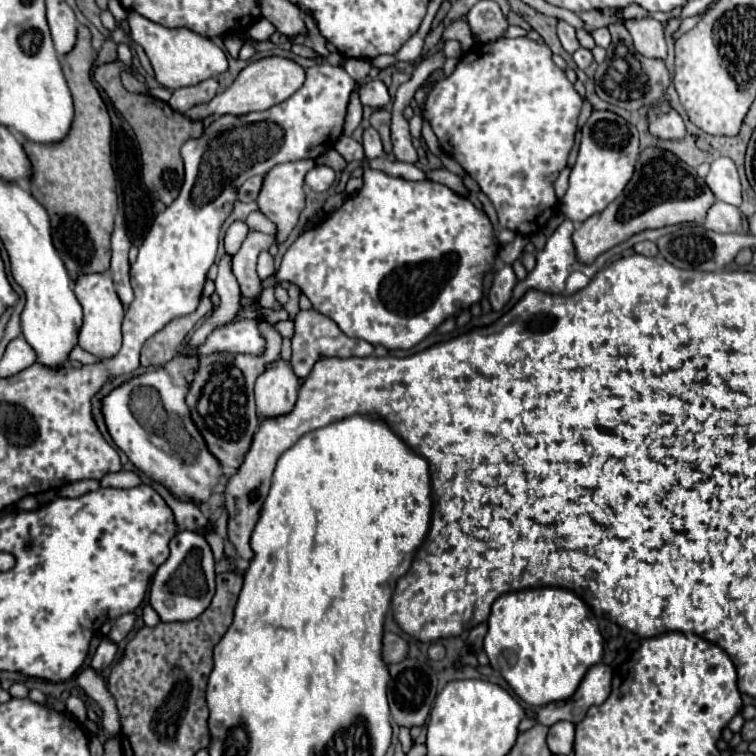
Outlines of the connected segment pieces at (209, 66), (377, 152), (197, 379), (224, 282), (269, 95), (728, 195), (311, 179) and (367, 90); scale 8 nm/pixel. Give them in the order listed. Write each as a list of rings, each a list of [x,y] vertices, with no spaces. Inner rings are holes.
[[[128,12],[128,26],[130,26],[130,38],[136,44],[140,44],[146,56],[150,58],[154,68],[154,78],[158,80],[158,84],[162,84],[168,90],[176,90],[176,88],[198,84],[208,78],[216,78],[228,68],[224,50],[220,50],[210,38],[200,36],[188,28],[166,28],[162,24],[144,18],[138,12]]]
[[[366,128],[362,134],[362,146],[364,146],[364,154],[368,160],[382,156],[382,142],[380,142],[380,134],[374,128]]]
[[[260,320],[260,334],[266,340],[264,354],[252,356],[252,354],[216,352],[202,356],[186,394],[190,418],[192,422],[196,422],[196,428],[200,430],[210,454],[220,462],[220,468],[226,476],[230,476],[242,464],[242,456],[250,448],[252,436],[258,430],[254,382],[258,374],[264,370],[264,364],[280,358],[282,336],[278,334],[278,330],[270,322]]]
[[[224,254],[224,258],[218,262],[218,278],[216,278],[216,294],[220,296],[220,306],[214,308],[214,312],[204,320],[204,324],[190,336],[188,346],[184,348],[186,356],[194,356],[198,348],[204,344],[208,334],[218,326],[230,322],[236,312],[240,310],[240,286],[232,274],[230,268],[230,256]]]
[[[280,56],[260,58],[256,62],[250,62],[224,92],[216,94],[204,106],[194,106],[192,110],[186,112],[186,116],[192,118],[192,120],[202,120],[210,114],[242,116],[242,114],[248,114],[252,110],[268,110],[268,108],[284,102],[286,98],[290,98],[302,84],[304,84],[304,68],[300,64],[296,64],[294,60],[280,58]]]
[[[718,158],[712,162],[712,168],[706,176],[706,184],[718,200],[732,204],[732,206],[742,204],[740,176],[738,176],[738,170],[730,158]]]
[[[314,166],[308,174],[306,174],[306,184],[314,190],[314,192],[326,192],[332,188],[332,184],[336,182],[336,174],[332,168],[328,166]]]
[[[370,80],[366,84],[362,84],[358,88],[358,94],[360,94],[360,102],[364,106],[370,106],[370,108],[384,108],[388,102],[390,102],[390,96],[388,96],[388,90],[384,86],[384,82],[380,80]]]

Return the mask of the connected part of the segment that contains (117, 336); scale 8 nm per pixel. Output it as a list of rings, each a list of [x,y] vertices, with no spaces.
[[[108,272],[104,274],[80,274],[80,278],[74,280],[74,294],[82,304],[84,318],[78,332],[78,346],[86,352],[94,354],[96,358],[112,358],[122,344],[122,318],[124,318],[124,306],[114,290],[112,278]]]

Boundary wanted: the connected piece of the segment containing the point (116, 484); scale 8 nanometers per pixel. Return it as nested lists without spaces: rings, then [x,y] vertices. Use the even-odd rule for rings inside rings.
[[[120,470],[120,472],[114,472],[114,474],[106,474],[102,480],[100,480],[100,486],[110,486],[110,488],[132,488],[132,486],[140,485],[140,476],[136,472],[126,472],[126,470]]]

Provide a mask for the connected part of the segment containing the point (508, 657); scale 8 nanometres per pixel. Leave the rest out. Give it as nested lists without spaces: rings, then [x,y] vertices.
[[[532,588],[500,596],[492,604],[492,614],[488,618],[488,634],[484,638],[484,650],[490,658],[490,666],[498,670],[520,700],[532,706],[546,706],[550,702],[568,700],[586,670],[602,660],[604,640],[600,630],[590,622],[596,620],[590,606],[572,590],[564,588]]]

